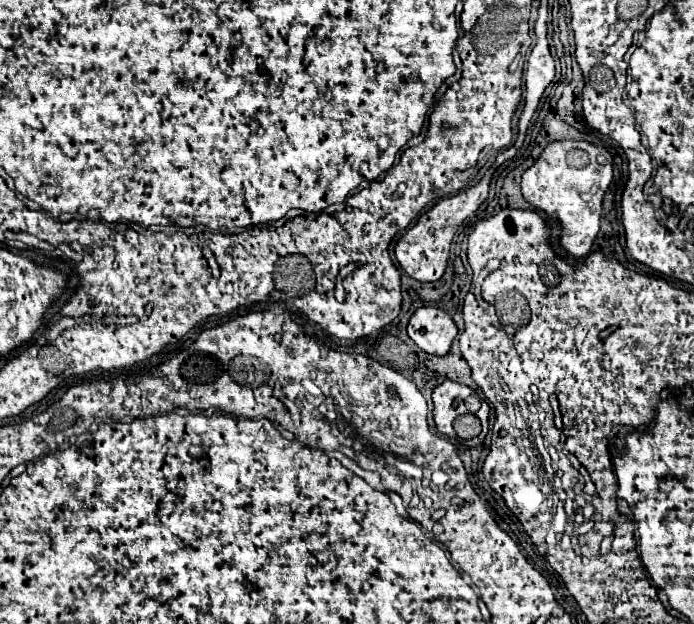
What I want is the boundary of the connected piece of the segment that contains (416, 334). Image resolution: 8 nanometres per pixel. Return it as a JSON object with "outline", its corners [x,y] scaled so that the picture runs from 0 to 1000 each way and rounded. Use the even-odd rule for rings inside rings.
{"outline":[[[633,492],[601,495],[586,521],[589,540],[618,569],[644,569],[659,537],[659,521]]]}

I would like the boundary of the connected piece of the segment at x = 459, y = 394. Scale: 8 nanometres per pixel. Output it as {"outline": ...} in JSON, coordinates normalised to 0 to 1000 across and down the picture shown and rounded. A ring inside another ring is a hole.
{"outline":[[[638,611],[624,623],[624,671],[630,691],[650,700],[650,678],[659,665],[673,662],[670,636],[682,633],[682,623],[656,611]]]}

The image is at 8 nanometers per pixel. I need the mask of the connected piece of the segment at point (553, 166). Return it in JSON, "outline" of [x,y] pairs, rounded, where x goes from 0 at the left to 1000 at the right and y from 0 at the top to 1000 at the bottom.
{"outline":[[[800,226],[791,229],[780,252],[754,277],[751,306],[768,335],[785,338],[791,351],[805,354],[811,370],[805,393],[820,412],[837,415],[852,405],[863,373],[866,322],[880,287],[883,255],[869,236],[840,226]]]}

